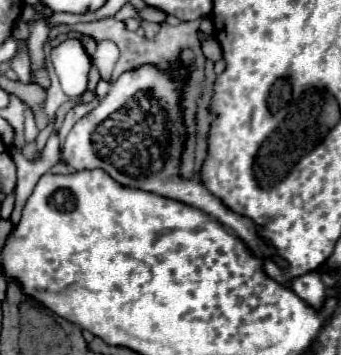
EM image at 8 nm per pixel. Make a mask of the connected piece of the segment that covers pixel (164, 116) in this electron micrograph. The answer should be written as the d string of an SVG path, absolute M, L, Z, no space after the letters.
M142 66L124 72L118 78L118 84L112 84L110 92L100 100L100 104L72 126L64 140L64 162L74 170L100 168L122 186L152 192L194 206L216 218L220 224L236 230L236 234L254 250L256 256L274 256L274 260L284 266L270 244L256 234L256 228L248 218L230 212L200 184L200 180L182 180L178 176L180 152L186 138L178 100L180 82L170 80L168 74L158 72L154 66Z

